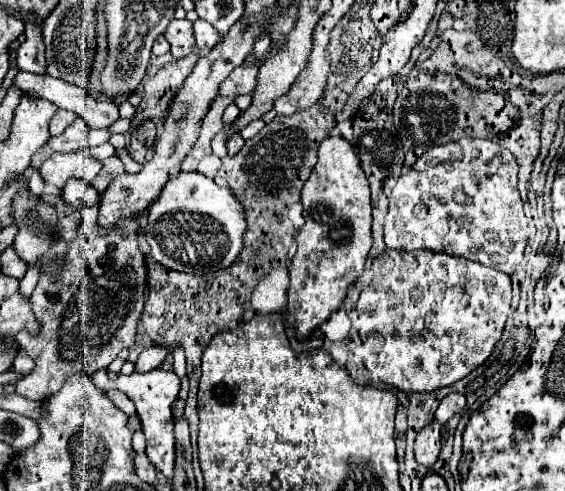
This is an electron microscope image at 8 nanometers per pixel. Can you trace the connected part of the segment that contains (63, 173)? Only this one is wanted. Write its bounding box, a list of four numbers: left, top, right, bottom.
[41,150,101,188]

